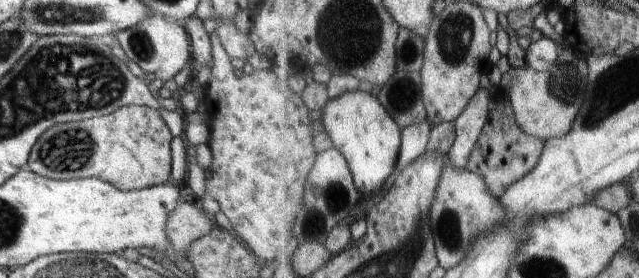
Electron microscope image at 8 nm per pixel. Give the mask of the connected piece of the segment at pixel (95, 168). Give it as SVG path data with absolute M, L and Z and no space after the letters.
M122 106L100 119L62 123L44 130L27 163L34 173L55 180L98 177L119 190L141 190L160 186L170 177L172 138L159 110Z

